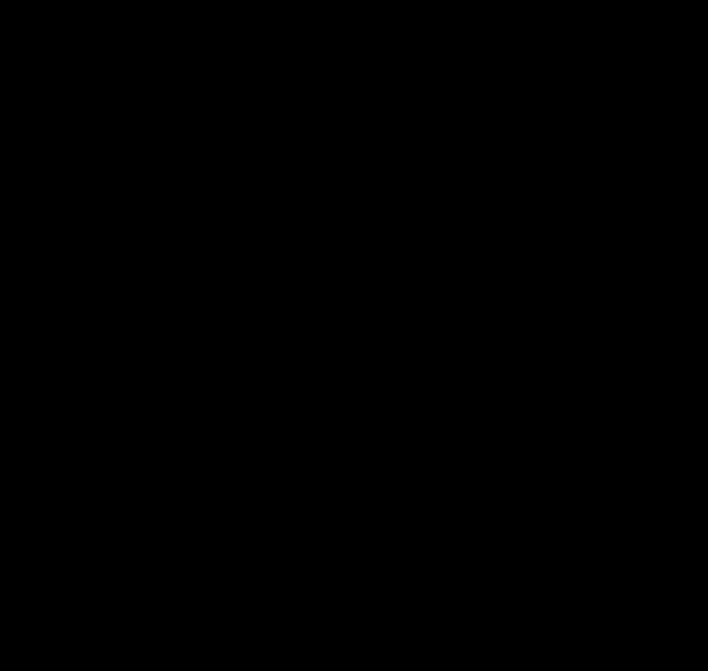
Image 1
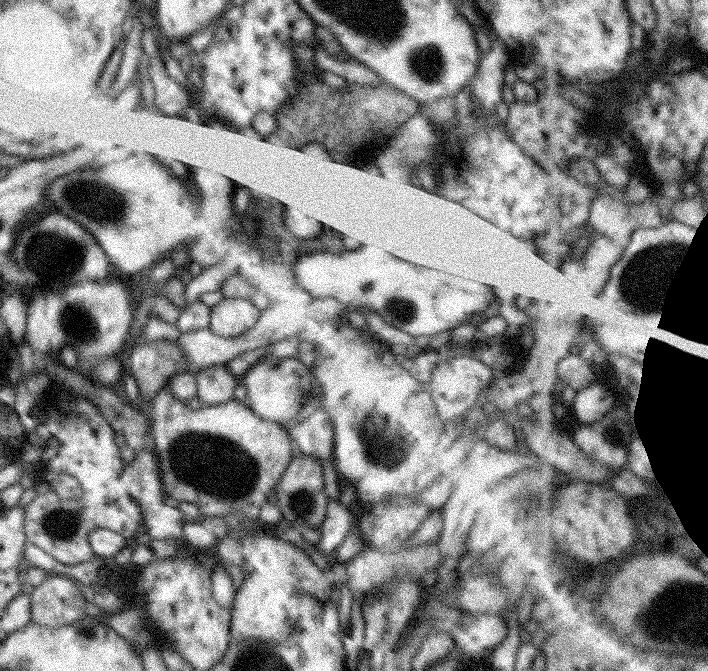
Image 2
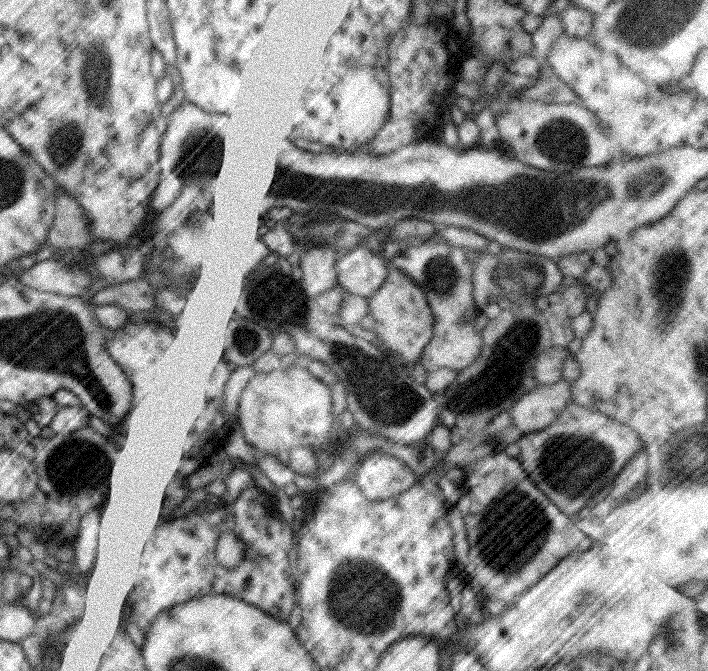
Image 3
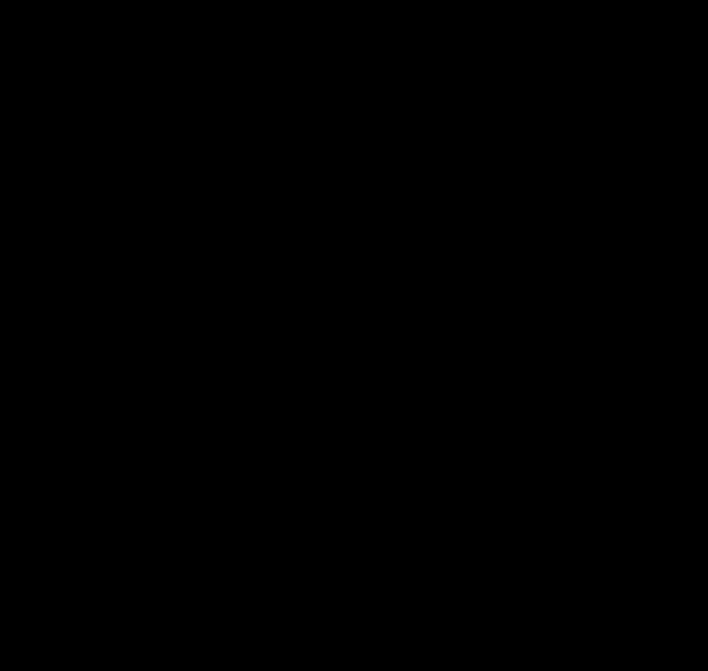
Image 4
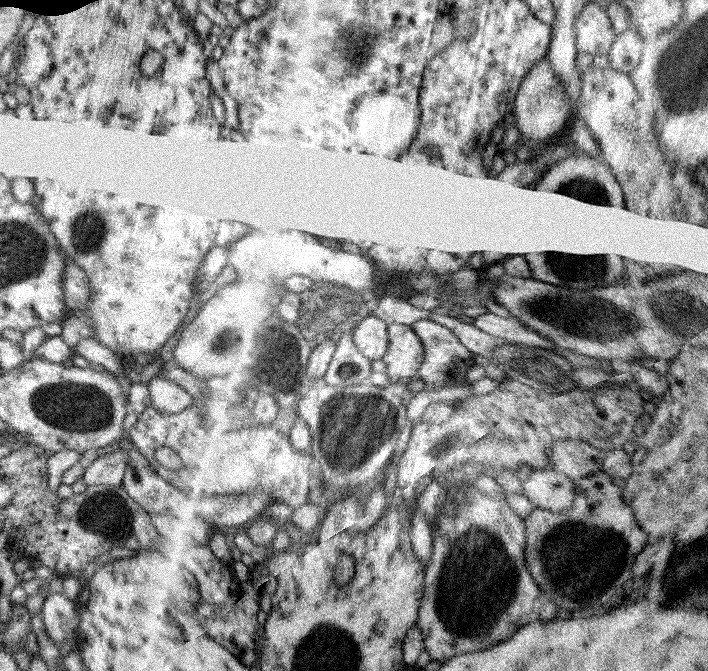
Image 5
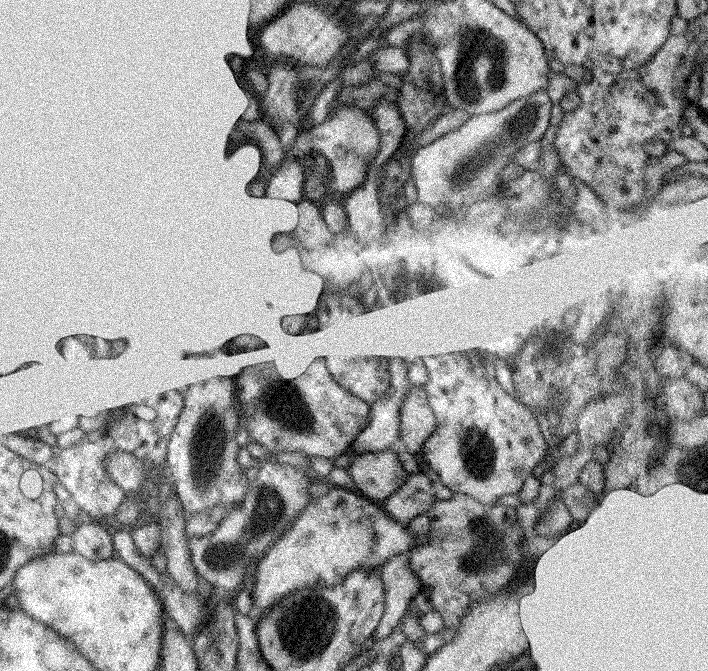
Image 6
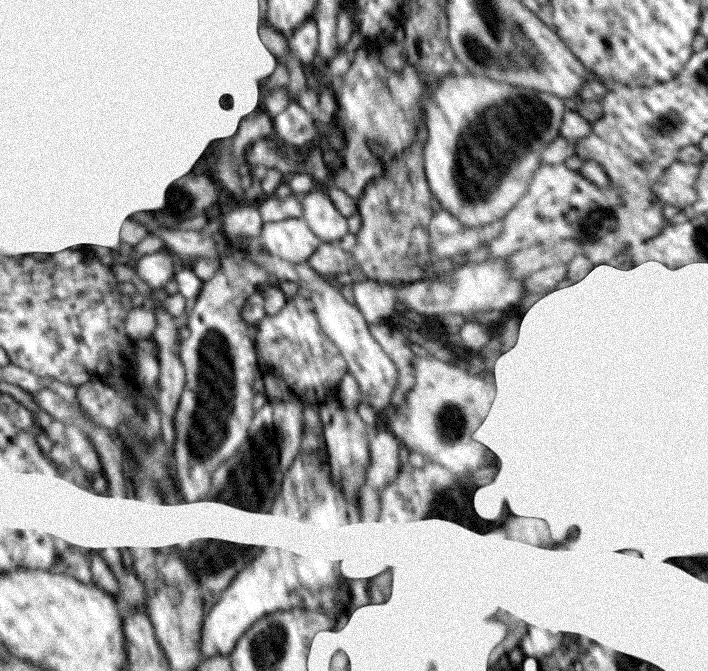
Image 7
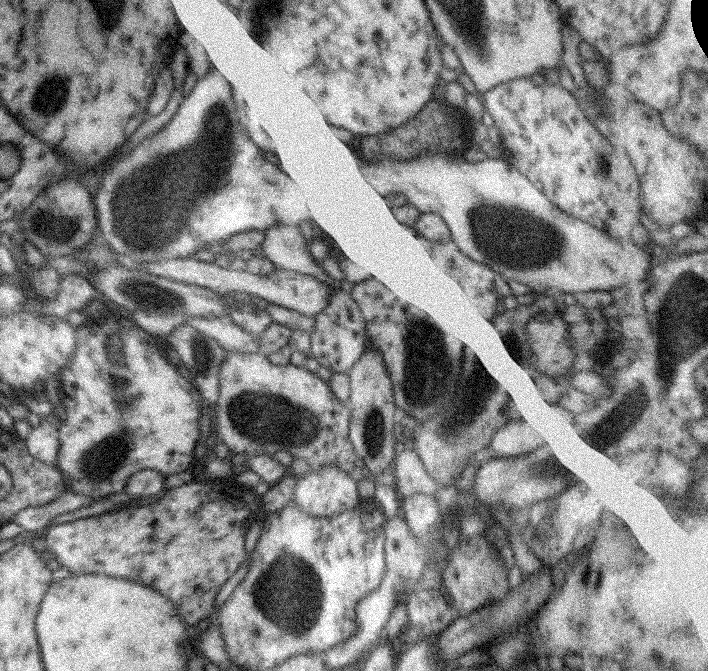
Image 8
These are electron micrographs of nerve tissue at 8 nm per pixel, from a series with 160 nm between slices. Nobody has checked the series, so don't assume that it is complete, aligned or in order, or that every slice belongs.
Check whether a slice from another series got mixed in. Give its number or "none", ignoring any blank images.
none

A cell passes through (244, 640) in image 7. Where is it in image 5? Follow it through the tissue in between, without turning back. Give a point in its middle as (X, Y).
(337, 625)

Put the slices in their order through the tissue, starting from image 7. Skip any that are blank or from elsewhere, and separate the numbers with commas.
7, 6, 2, 8, 3, 5

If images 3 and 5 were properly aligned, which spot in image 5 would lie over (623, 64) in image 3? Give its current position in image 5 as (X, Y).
(660, 123)

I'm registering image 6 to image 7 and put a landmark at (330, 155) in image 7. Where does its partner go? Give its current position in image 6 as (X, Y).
(310, 172)

